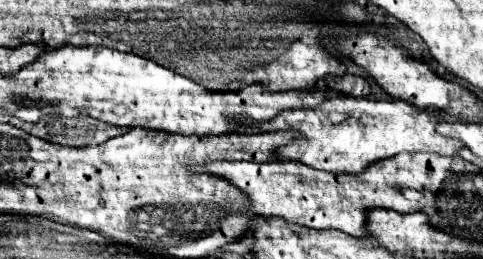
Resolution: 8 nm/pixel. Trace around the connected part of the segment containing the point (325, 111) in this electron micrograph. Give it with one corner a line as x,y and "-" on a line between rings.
334,97
316,109
288,109
280,117
266,121
262,125
252,125
258,131
280,131
296,129
302,139
292,139
280,149
284,159
306,163
314,169
324,169
330,173
362,173
376,159
394,157
402,151
406,153
438,153
438,155
458,155
464,149
462,141
448,139
436,133
432,127
432,117
428,113
416,111
406,101
372,101
354,97

